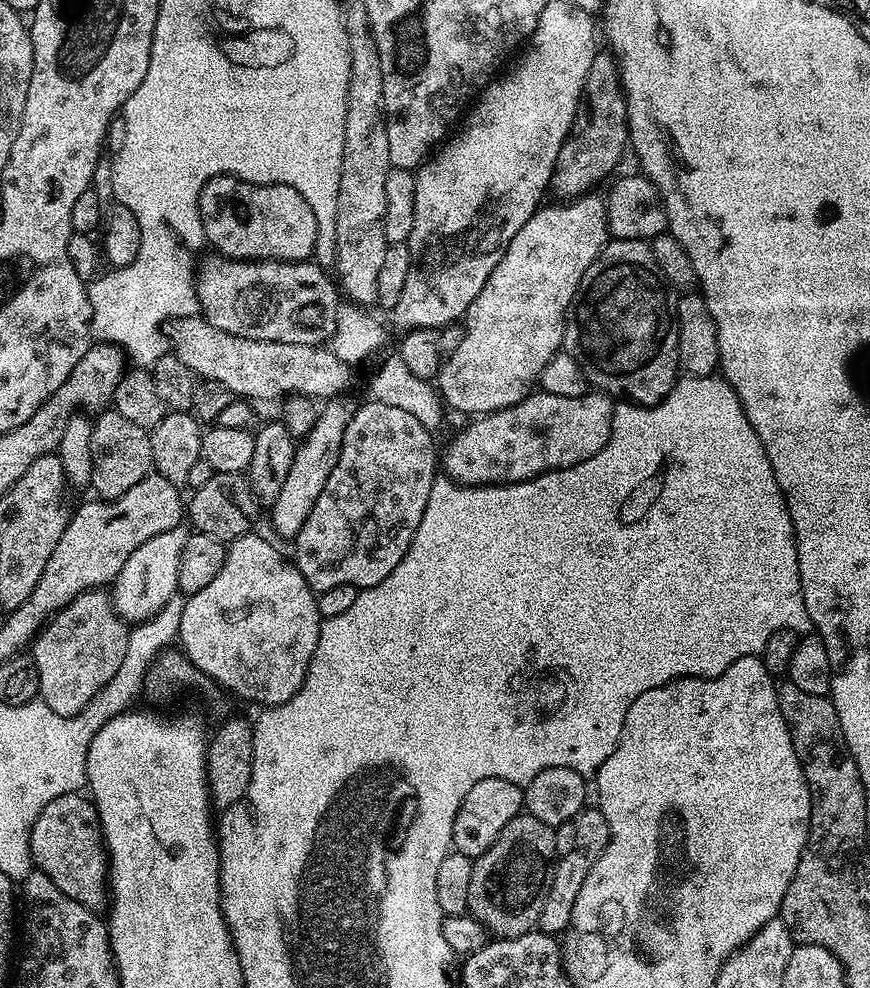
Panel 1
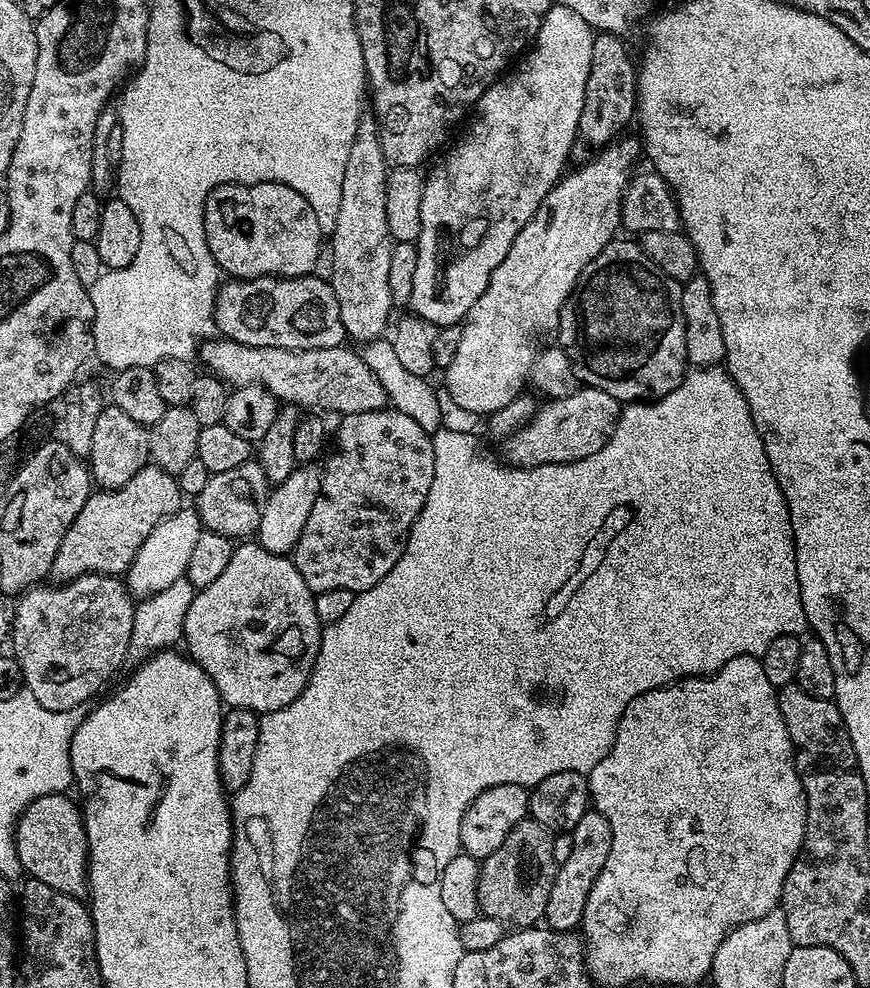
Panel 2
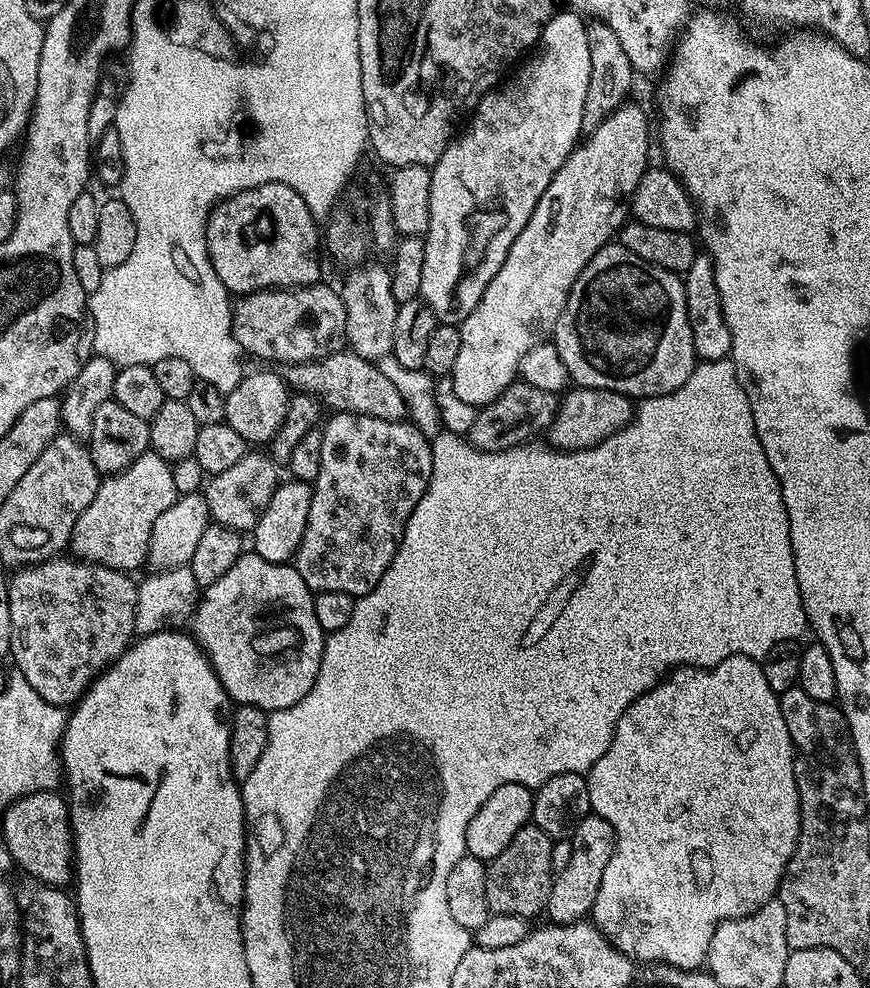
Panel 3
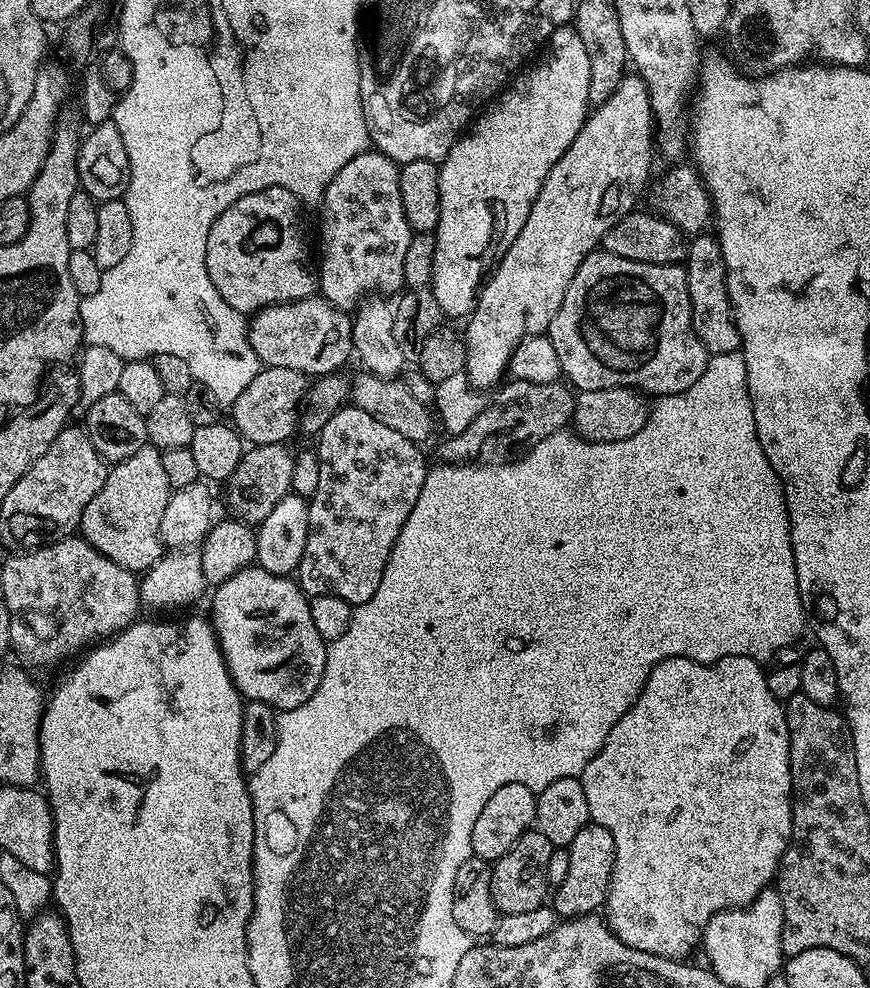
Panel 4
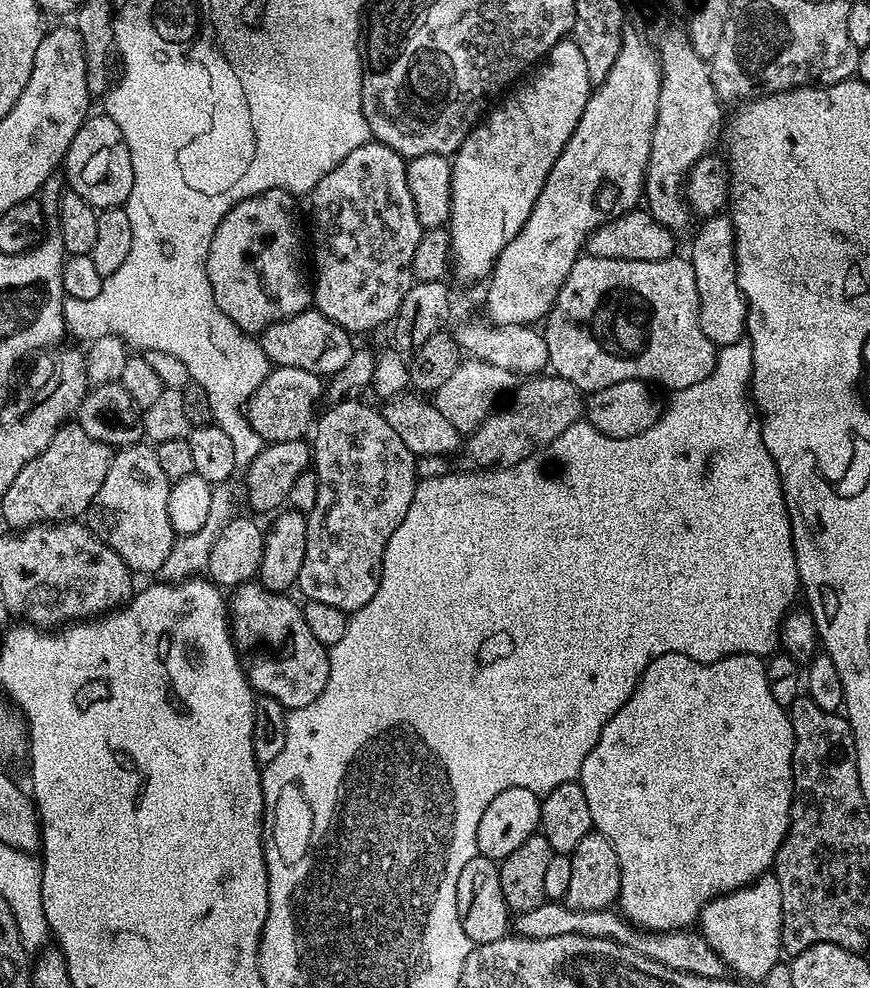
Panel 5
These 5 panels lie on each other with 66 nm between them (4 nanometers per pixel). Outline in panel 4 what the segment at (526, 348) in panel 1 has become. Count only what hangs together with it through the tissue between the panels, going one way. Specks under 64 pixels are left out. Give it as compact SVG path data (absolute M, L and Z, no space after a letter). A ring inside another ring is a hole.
M628 74L606 102L591 109L582 130L578 130L578 138L570 142L570 150L554 162L554 170L546 174L546 182L530 210L530 218L526 218L526 226L518 230L518 238L514 238L506 254L500 257L476 297L476 307L466 320L468 329L462 332L467 348L468 383L472 387L488 390L491 384L499 385L500 375L509 371L516 347L527 337L547 333L554 314L558 314L562 306L570 278L578 274L578 266L601 247L604 235L623 216L633 212L637 207L636 199L643 192L645 195L650 184L648 175L652 172L652 152L654 156L654 117L648 90L639 74Z

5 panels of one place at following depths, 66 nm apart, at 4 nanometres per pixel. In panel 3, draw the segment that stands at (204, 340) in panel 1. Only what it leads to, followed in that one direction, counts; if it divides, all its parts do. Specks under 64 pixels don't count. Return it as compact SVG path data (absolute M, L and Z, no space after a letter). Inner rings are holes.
M341 350L321 360L291 365L287 369L286 380L297 393L317 397L321 405L325 409L332 408L328 410L333 413L353 412L383 420L404 420L408 416L408 408L394 383L373 361L363 360L351 350Z

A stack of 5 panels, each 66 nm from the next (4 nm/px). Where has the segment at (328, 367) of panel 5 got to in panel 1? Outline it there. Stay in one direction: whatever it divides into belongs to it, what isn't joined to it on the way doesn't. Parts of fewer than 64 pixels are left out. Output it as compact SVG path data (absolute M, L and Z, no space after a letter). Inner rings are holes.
M219 254L205 255L199 261L196 270L196 297L200 302L200 312L205 320L210 322L210 326L218 326L218 330L226 330L226 334L238 334L242 338L254 338L262 342L290 342L291 344L315 344L324 346L329 343L336 329L338 314L342 307L342 296L338 291L338 284L330 275L327 276L325 269L321 265L313 262L311 259L306 260L230 260L227 256Z

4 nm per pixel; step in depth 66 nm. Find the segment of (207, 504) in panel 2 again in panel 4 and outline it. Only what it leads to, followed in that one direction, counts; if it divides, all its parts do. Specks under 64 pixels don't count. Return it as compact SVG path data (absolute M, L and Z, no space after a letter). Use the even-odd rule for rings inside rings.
M287 443L252 446L245 451L238 462L238 470L230 474L223 485L224 496L228 499L228 508L233 517L246 524L259 526L266 518L270 518L270 510L282 502L292 492L292 479L296 457Z

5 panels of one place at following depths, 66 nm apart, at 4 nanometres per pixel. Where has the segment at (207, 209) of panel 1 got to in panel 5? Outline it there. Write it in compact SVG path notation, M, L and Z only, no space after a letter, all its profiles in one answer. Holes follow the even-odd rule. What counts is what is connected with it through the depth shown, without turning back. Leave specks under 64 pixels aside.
M266 190L261 196L251 196L234 206L222 218L204 265L214 294L214 302L243 332L259 334L274 322L304 312L314 304L314 288L310 283L310 272L304 269L306 244L300 241L300 228L296 225L297 197L282 190Z

